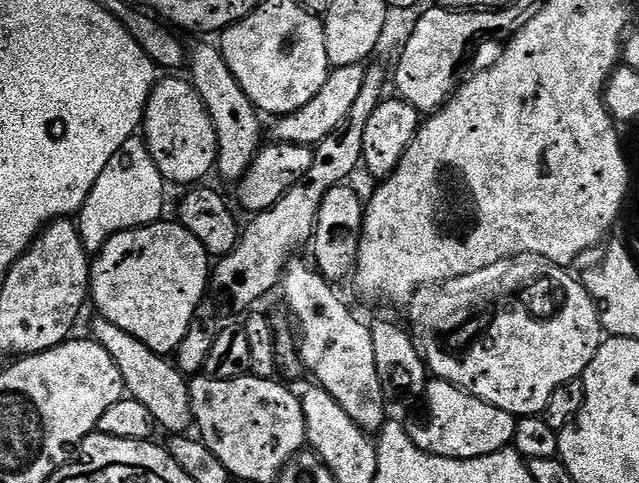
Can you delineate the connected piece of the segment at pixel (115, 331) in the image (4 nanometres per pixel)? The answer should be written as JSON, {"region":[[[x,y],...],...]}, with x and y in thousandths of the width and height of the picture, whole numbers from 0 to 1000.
{"region":[[[155,652],[146,663],[142,702],[152,704],[169,727],[172,741],[178,741],[178,758],[185,758],[185,774],[191,774],[196,814],[205,826],[222,832],[222,841],[228,841],[228,849],[241,857],[246,880],[255,892],[258,886],[258,896],[293,896],[304,878],[296,789],[277,766],[274,752],[235,725],[235,716],[216,708],[210,692],[197,692],[197,683],[178,675],[178,667],[166,667],[166,658]]]}

